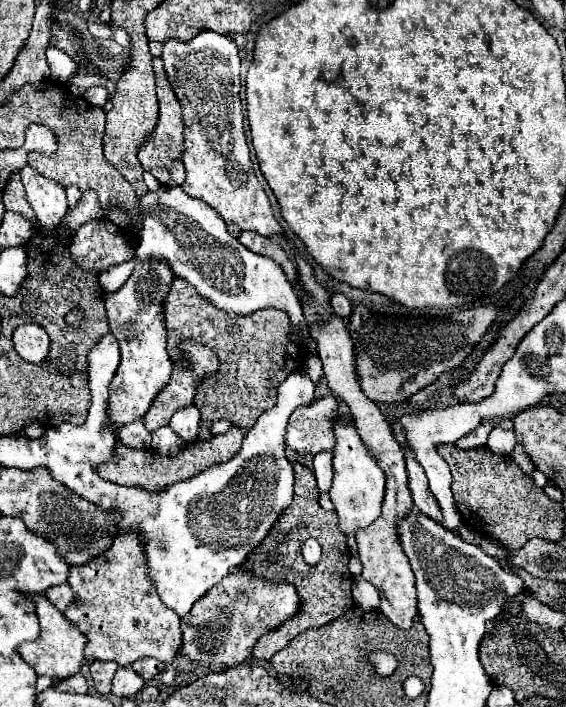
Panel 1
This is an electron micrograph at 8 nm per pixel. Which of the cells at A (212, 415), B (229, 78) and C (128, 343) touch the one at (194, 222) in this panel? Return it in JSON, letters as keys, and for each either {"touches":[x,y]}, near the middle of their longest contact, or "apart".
{"A":{"touches":[243,315]},"B":{"touches":[204,202]},"C":{"touches":[139,264]}}

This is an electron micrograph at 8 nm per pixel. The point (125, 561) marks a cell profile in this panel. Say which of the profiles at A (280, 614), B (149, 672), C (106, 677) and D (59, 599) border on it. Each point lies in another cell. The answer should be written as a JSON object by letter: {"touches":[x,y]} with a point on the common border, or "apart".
{"A":{"touches":[181,636]},"B":{"touches":[150,657]},"C":{"touches":[106,659]},"D":{"touches":[72,597]}}

